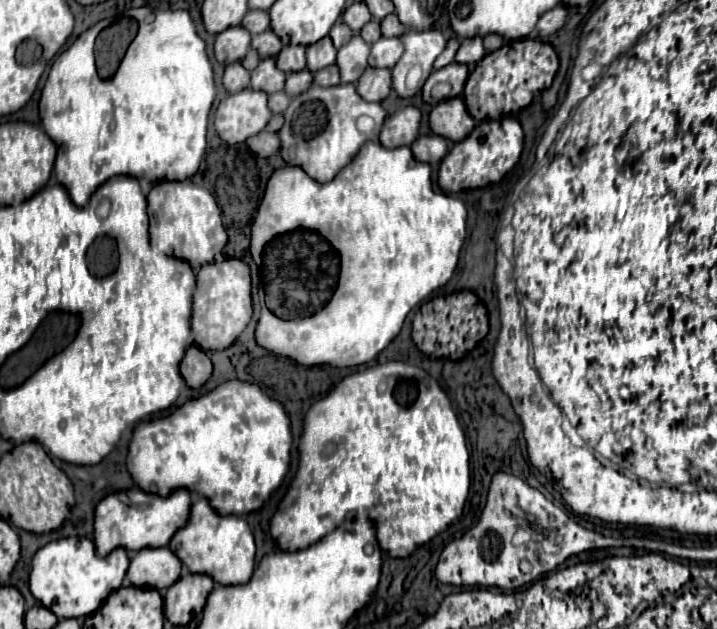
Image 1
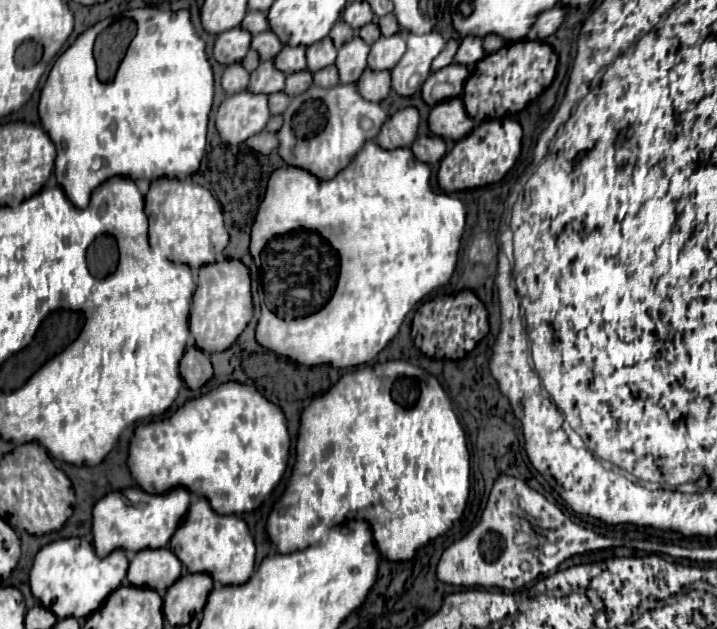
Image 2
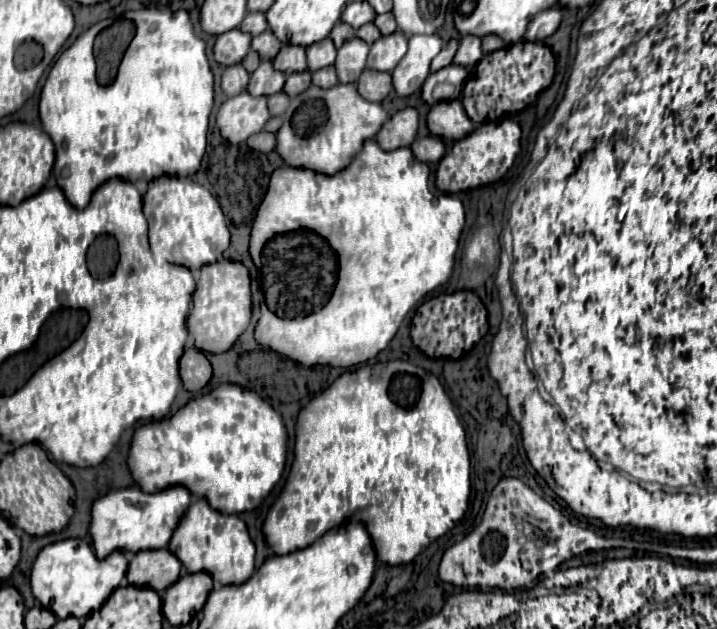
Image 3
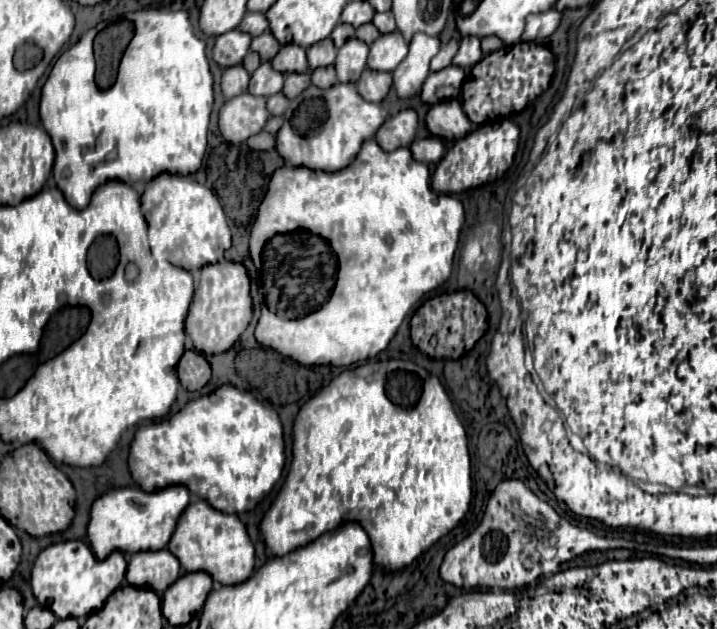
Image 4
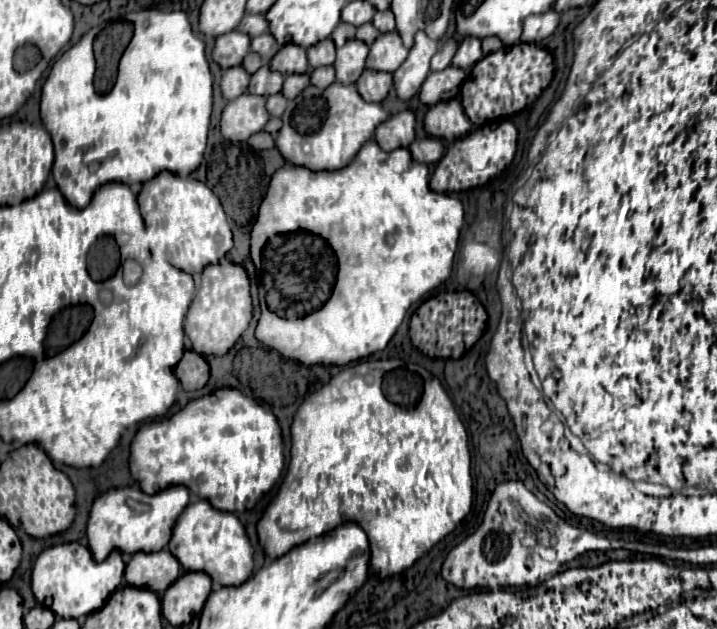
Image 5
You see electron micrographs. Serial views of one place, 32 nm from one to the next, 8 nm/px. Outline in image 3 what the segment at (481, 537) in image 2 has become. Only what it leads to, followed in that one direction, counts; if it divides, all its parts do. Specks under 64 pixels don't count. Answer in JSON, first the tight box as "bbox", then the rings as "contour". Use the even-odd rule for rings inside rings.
{"bbox":[438,478,644,590],"contour":[[[502,478],[498,484],[496,484],[496,488],[492,490],[492,494],[490,494],[490,498],[488,498],[488,504],[486,504],[486,510],[484,510],[484,516],[482,516],[482,522],[464,538],[464,540],[460,540],[460,542],[456,542],[452,548],[448,548],[446,552],[444,552],[444,556],[442,556],[442,562],[440,562],[440,568],[438,568],[438,576],[440,576],[440,580],[444,580],[444,582],[450,582],[450,584],[454,584],[454,586],[462,586],[462,588],[470,588],[470,586],[482,586],[482,588],[502,588],[502,590],[514,590],[514,588],[520,588],[520,586],[526,586],[526,584],[530,584],[530,582],[534,582],[540,574],[542,574],[542,570],[528,570],[528,568],[524,568],[524,560],[520,558],[520,554],[522,554],[522,546],[524,546],[524,550],[526,550],[526,554],[542,554],[542,558],[544,558],[544,568],[546,568],[546,560],[550,560],[550,566],[546,568],[546,570],[556,570],[558,566],[560,566],[560,562],[564,562],[564,560],[570,560],[572,556],[578,556],[578,554],[582,554],[582,552],[588,551],[596,551],[596,550],[606,550],[611,548],[624,547],[633,550],[641,550],[644,549],[635,549],[633,546],[633,539],[627,538],[617,538],[617,537],[605,537],[605,536],[597,536],[597,533],[588,529],[582,528],[576,524],[570,524],[570,520],[568,518],[564,518],[552,504],[548,504],[546,500],[542,500],[538,494],[534,494],[522,480],[518,480],[518,478]]]}

